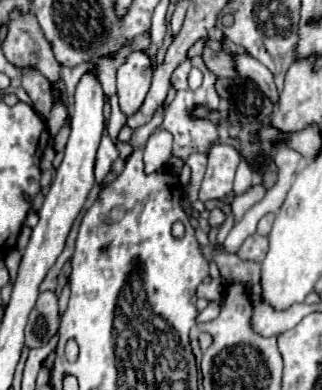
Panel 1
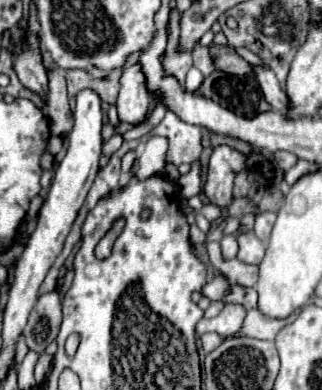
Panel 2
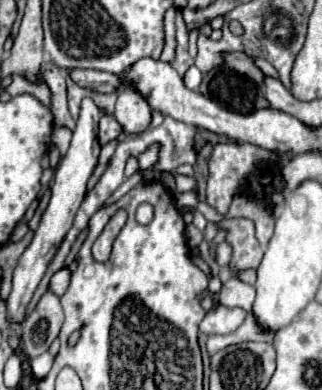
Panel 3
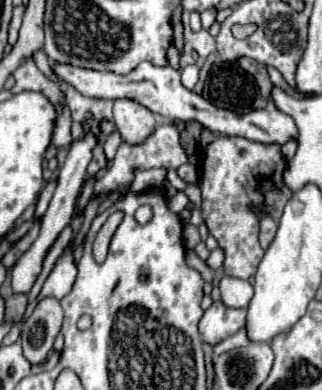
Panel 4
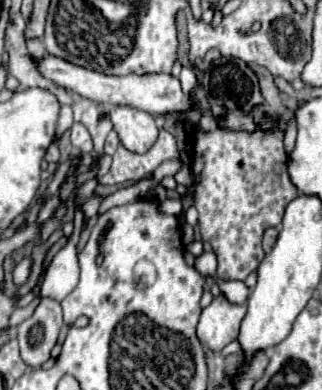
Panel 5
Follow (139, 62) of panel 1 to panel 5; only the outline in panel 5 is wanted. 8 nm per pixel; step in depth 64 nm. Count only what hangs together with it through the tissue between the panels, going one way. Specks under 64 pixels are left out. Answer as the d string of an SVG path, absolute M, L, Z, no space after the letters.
M110 106L110 118L122 146L132 152L146 152L148 144L152 144L152 140L158 136L152 114L144 110L132 106Z

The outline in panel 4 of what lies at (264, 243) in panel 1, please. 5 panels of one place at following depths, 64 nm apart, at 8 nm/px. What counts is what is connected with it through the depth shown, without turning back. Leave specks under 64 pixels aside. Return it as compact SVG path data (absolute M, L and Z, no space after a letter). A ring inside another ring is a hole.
M218 136L206 150L202 166L202 218L210 234L218 240L224 250L224 272L234 278L248 280L262 256L264 250L258 244L258 224L250 206L258 206L270 216L280 216L284 204L290 200L292 192L282 182L286 160L280 154L276 144L256 144L244 138L224 138ZM270 172L276 172L276 188L268 178ZM260 174L260 180L256 176Z

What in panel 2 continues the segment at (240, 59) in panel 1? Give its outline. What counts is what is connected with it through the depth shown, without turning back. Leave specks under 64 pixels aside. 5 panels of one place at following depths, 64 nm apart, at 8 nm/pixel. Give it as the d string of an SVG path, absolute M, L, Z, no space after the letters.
M252 66L252 72L254 72L254 76L256 76L256 80L262 88L262 94L266 98L266 102L274 110L284 112L284 108L288 106L288 98L284 96L284 90L280 88L280 84L278 84L276 76L272 74L272 70L266 68L266 66Z

